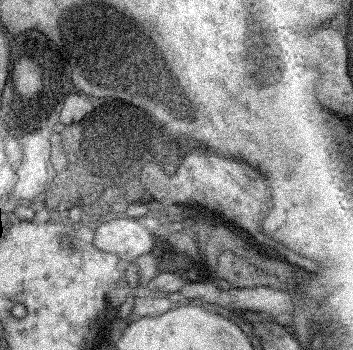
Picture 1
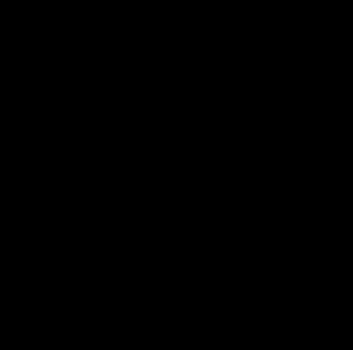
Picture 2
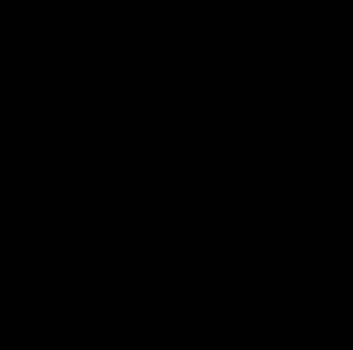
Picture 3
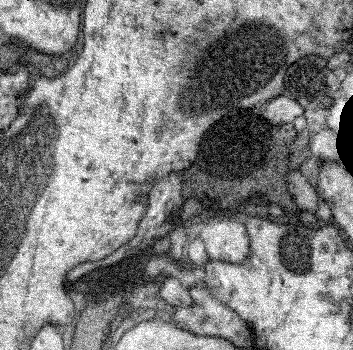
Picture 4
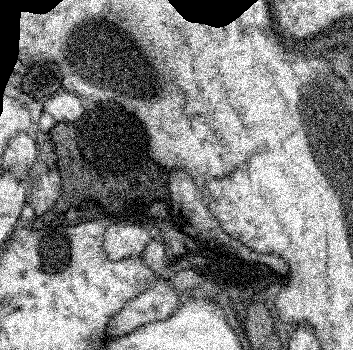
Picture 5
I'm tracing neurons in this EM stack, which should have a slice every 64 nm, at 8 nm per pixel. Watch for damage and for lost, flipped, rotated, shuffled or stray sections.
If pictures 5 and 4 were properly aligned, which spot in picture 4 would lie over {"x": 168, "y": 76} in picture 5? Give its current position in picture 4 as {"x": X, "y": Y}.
{"x": 174, "y": 88}

